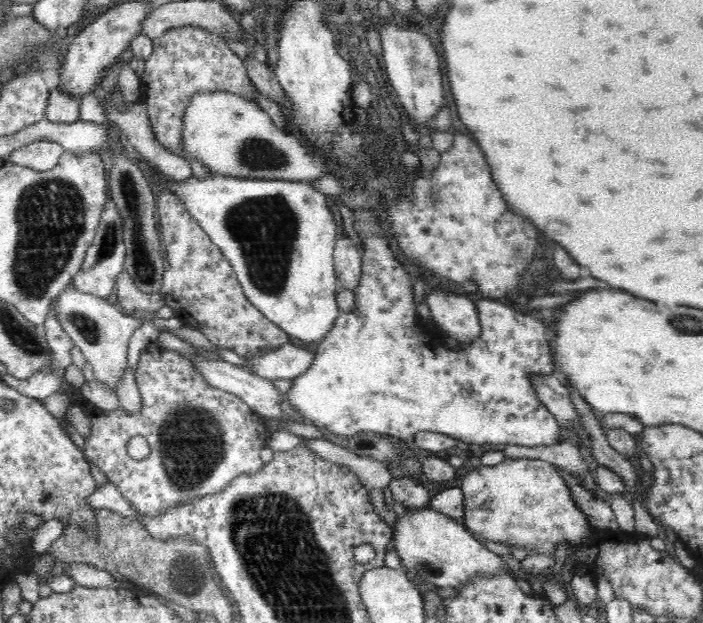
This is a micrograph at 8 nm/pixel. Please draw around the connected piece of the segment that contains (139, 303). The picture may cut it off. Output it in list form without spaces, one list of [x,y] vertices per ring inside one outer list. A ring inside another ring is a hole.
[[[126,271],[116,277],[114,297],[117,305],[123,307],[130,316],[135,312],[155,313],[165,306],[160,293],[144,294],[136,290],[136,284]]]

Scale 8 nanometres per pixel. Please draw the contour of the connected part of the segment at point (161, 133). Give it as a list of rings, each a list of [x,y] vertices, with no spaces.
[[[184,26],[171,28],[170,31],[164,32],[163,35],[153,39],[153,51],[151,55],[144,60],[146,70],[142,72],[142,93],[146,96],[146,108],[149,121],[155,135],[156,140],[160,142],[160,146],[166,147],[168,151],[183,158],[182,148],[182,116],[185,115],[185,108],[188,106],[192,94],[202,91],[224,90],[236,95],[242,95],[246,99],[256,103],[259,106],[254,95],[254,84],[251,77],[248,76],[247,69],[243,60],[237,55],[224,41],[216,38],[216,35],[209,34],[206,30],[201,30],[196,26]]]

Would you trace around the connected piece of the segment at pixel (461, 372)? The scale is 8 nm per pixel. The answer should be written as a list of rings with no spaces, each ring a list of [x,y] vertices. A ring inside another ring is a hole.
[[[360,210],[356,214],[354,228],[357,228],[357,237],[361,240],[361,276],[360,282],[358,282],[356,290],[354,290],[356,305],[354,305],[353,312],[341,314],[334,322],[330,332],[324,336],[324,340],[319,342],[315,352],[315,360],[311,367],[303,375],[292,379],[292,386],[285,394],[285,399],[300,414],[300,418],[310,425],[325,428],[336,436],[346,436],[348,438],[359,432],[375,432],[381,435],[396,437],[398,440],[402,440],[402,442],[410,442],[414,438],[414,434],[430,431],[448,435],[463,443],[477,445],[504,444],[536,447],[559,444],[561,442],[559,424],[556,422],[555,416],[538,399],[538,393],[536,393],[532,381],[530,381],[534,376],[551,375],[553,372],[553,355],[550,349],[551,335],[546,326],[544,326],[544,322],[533,318],[532,315],[516,311],[510,308],[510,306],[502,304],[497,299],[483,298],[476,302],[480,336],[466,346],[466,350],[458,350],[458,352],[446,350],[446,348],[438,348],[436,350],[432,346],[434,344],[432,338],[428,336],[428,332],[418,322],[418,316],[416,316],[417,306],[414,306],[414,294],[412,294],[412,282],[410,282],[404,266],[398,262],[396,254],[390,250],[390,244],[386,240],[386,232],[378,224],[378,216],[371,210]]]

